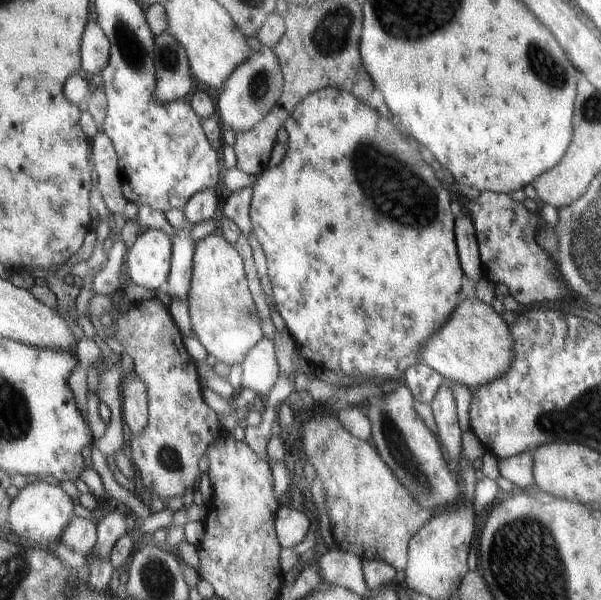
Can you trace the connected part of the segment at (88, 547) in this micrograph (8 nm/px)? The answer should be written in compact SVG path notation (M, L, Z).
M76 516L66 529L62 541L66 546L88 557L98 546L98 539L99 525L90 519Z

